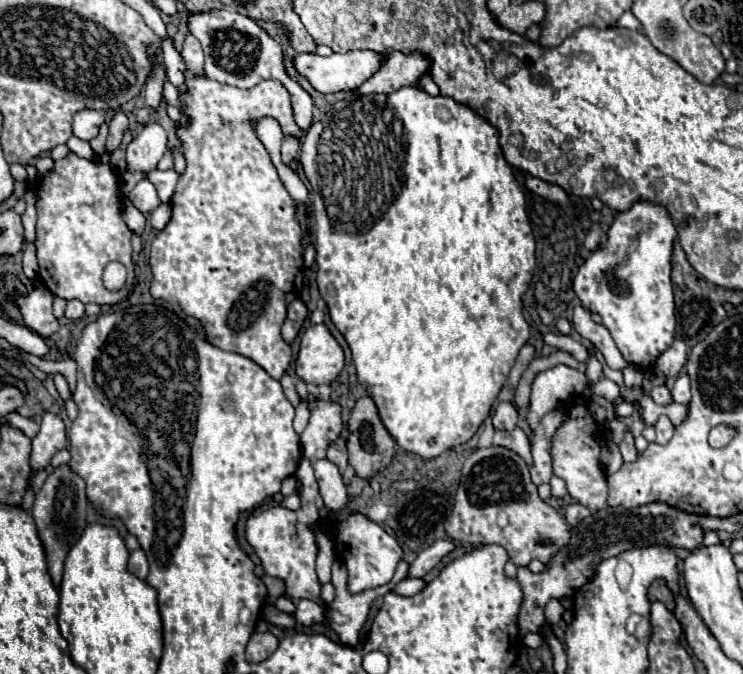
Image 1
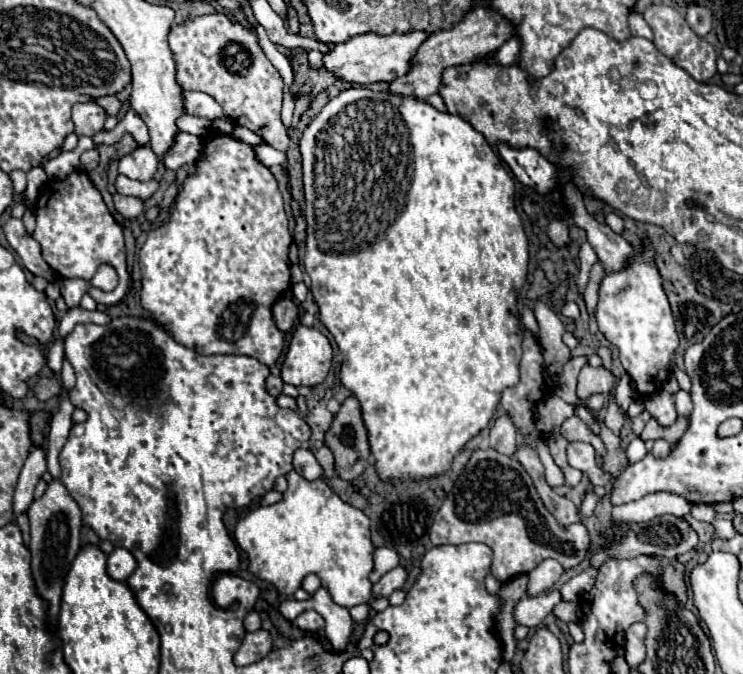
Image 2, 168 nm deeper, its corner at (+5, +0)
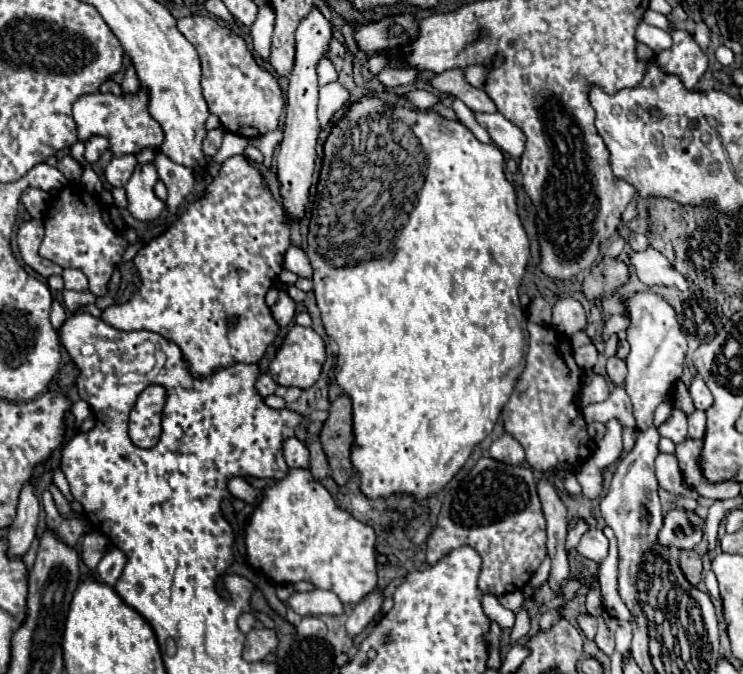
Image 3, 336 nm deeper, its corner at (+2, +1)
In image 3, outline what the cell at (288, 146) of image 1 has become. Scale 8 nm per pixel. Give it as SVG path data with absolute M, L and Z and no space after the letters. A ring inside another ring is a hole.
M186 16L178 20L178 30L196 48L202 62L202 94L212 114L220 118L222 128L244 138L256 138L272 132L284 112L284 92L274 74L264 70L248 50L244 38L230 28L214 22L210 16Z

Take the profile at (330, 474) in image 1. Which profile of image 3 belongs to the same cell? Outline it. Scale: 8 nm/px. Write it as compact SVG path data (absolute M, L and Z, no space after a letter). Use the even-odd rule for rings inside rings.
M288 438L284 442L284 458L290 468L310 468L310 452L296 438Z

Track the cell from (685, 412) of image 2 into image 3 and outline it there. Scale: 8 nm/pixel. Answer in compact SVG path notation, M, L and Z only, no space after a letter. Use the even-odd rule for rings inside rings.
M694 410L688 414L688 436L690 438L702 438L706 430L706 414L702 410Z

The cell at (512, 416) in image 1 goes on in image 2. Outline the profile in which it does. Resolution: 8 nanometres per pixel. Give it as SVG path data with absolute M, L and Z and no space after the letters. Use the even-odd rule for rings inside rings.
M507 415L499 417L491 427L491 449L503 455L513 455L517 451L517 429Z

